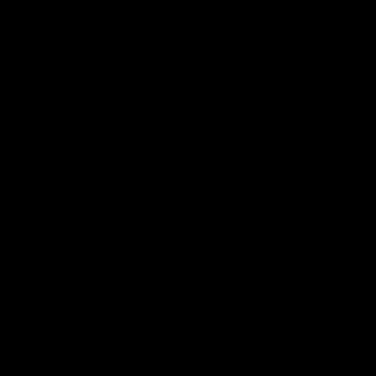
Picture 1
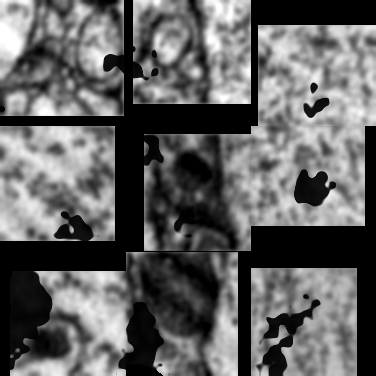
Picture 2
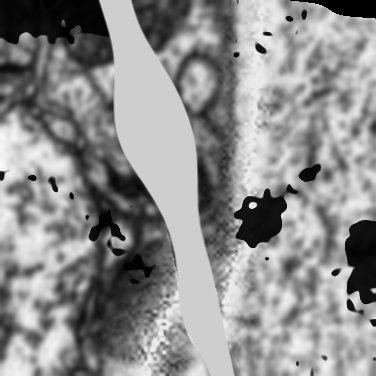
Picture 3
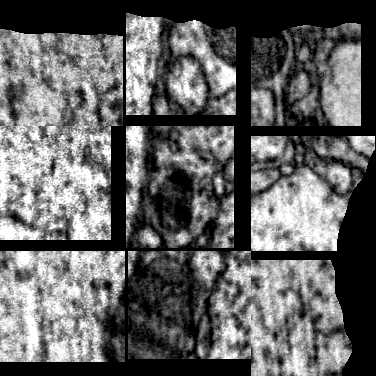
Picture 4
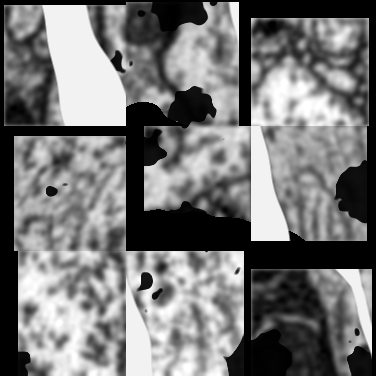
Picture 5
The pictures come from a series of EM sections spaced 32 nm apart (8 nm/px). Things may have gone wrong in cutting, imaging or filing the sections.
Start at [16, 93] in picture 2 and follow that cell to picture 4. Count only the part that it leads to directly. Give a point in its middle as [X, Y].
[339, 176]

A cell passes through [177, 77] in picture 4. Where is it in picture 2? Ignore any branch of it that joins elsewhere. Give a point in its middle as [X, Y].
[170, 38]

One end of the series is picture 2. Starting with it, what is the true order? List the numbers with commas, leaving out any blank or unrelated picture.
2, 5, 3, 4

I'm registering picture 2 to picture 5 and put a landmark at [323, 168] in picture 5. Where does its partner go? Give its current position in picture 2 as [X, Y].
[315, 368]

